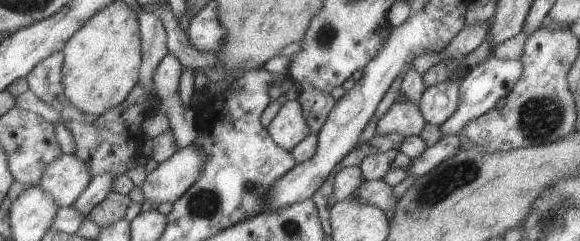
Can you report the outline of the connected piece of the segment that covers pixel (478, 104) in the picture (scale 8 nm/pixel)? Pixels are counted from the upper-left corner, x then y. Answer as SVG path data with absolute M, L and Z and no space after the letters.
M489 56L480 64L471 68L471 71L465 75L459 84L459 89L457 89L457 97L459 97L457 109L443 123L437 126L441 137L459 135L461 129L465 127L465 123L469 123L471 119L475 119L494 108L497 100L505 97L509 89L512 89L513 85L515 85L515 81L521 75L522 67L523 65L519 60L503 60Z

